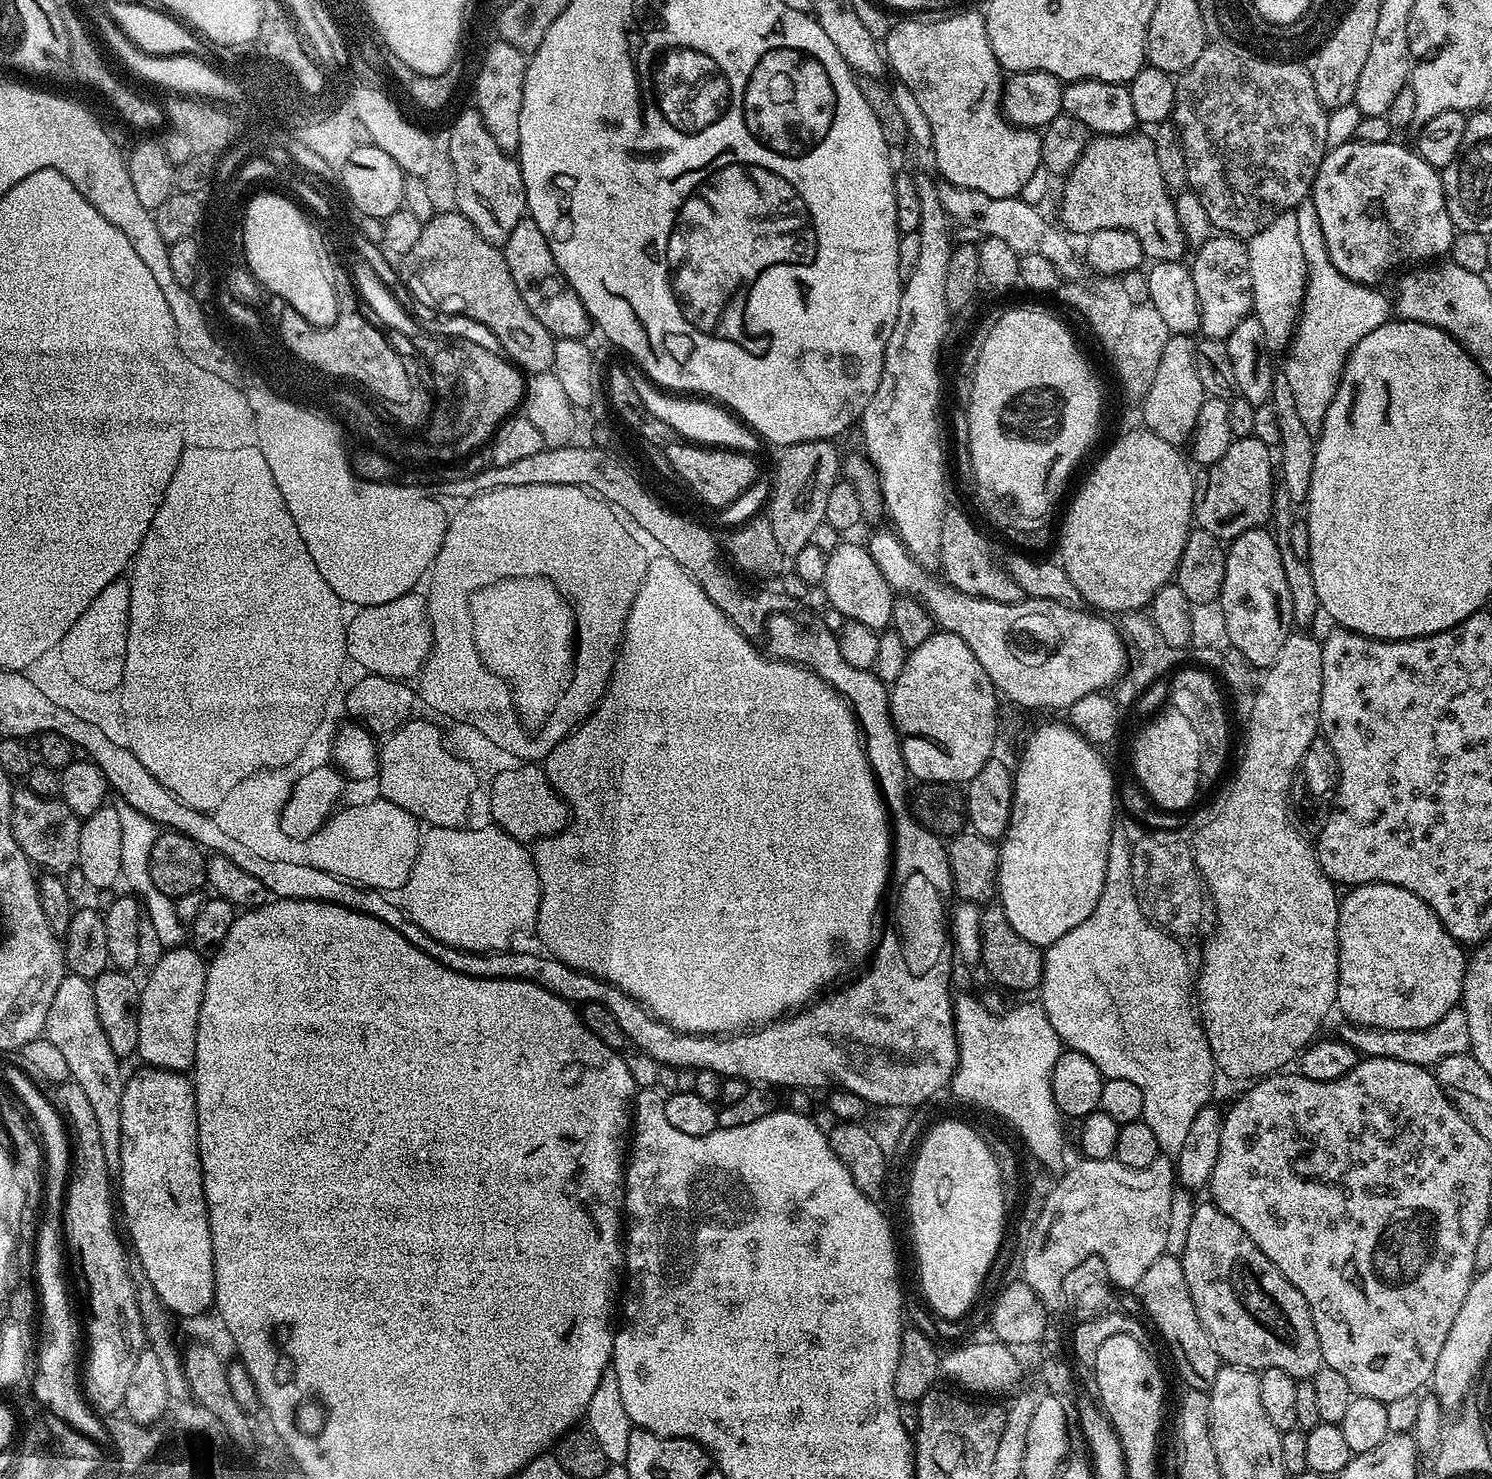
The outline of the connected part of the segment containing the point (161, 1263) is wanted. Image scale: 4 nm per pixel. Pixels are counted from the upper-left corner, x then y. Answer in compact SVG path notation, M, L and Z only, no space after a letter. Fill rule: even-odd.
M141 1067L137 1076L128 1076L124 1093L122 1094L122 1174L118 1181L118 1204L124 1207L122 1220L128 1223L128 1236L131 1251L136 1251L135 1259L142 1266L150 1286L158 1294L158 1298L169 1312L177 1317L185 1318L192 1315L202 1315L213 1307L216 1295L214 1294L214 1254L210 1242L210 1222L208 1221L208 1207L206 1206L206 1194L202 1182L202 1166L200 1165L200 1151L196 1141L196 1089L192 1087L191 1079L183 1072L171 1072L165 1068Z

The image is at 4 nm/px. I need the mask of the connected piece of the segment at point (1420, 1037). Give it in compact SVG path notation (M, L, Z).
M1463 1007L1452 1008L1434 1026L1422 1030L1382 1030L1381 1028L1362 1028L1344 1026L1338 1032L1339 1039L1355 1048L1361 1057L1381 1056L1394 1058L1398 1062L1410 1062L1414 1066L1431 1069L1440 1064L1442 1058L1450 1058L1454 1054L1465 1054L1469 1051L1470 1026L1466 1026L1466 1014Z

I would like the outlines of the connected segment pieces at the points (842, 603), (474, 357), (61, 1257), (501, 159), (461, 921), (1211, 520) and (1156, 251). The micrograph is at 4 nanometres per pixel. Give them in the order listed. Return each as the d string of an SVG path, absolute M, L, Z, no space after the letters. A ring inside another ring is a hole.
M863 543L840 544L828 552L823 586L829 595L832 610L840 611L845 621L853 620L875 630L884 630L891 625L894 601L892 587L886 578L882 578L882 570L878 570L874 558Z
M356 264L351 270L356 279L356 288L364 299L363 307L385 329L393 328L398 335L405 336L420 351L427 370L436 372L436 384L440 384L440 389L434 393L434 407L427 424L434 442L444 444L446 450L459 450L462 453L476 445L488 432L496 431L503 420L507 420L521 407L526 380L521 369L511 360L472 342L441 334L431 336L426 329L416 325L415 318L410 314L412 312L395 300L391 290L379 280L368 264L365 267Z
M13 1066L6 1072L6 1078L8 1078L9 1086L20 1095L19 1103L26 1109L27 1115L31 1117L34 1124L35 1122L37 1124L35 1127L42 1141L43 1163L49 1163L52 1166L52 1208L42 1208L44 1225L41 1226L40 1237L36 1240L36 1264L34 1260L34 1283L38 1289L38 1308L42 1314L44 1311L44 1328L52 1340L46 1341L44 1349L40 1352L38 1367L44 1371L44 1376L34 1376L34 1383L40 1387L40 1396L44 1396L44 1400L48 1400L48 1404L52 1404L52 1408L56 1408L60 1416L68 1416L72 1424L80 1424L80 1430L84 1428L84 1432L92 1432L92 1436L104 1436L99 1422L92 1419L92 1416L88 1416L88 1412L84 1412L84 1404L80 1404L81 1396L76 1396L76 1384L81 1380L81 1377L74 1374L78 1357L75 1344L76 1320L72 1317L72 1304L68 1301L69 1277L66 1275L66 1245L62 1239L62 1201L70 1167L70 1137L65 1129L64 1121L56 1112L56 1105L47 1095L44 1097L36 1089L37 1081L29 1073Z
M466 115L456 122L452 145L446 148L446 156L456 160L453 178L456 186L456 207L486 238L486 242L503 246L510 238L520 219L526 216L528 199L524 193L524 179L519 163L504 152L490 138L490 132L477 115Z
M429 827L422 840L422 854L414 862L413 869L410 870L409 880L405 882L402 889L404 911L423 932L430 934L430 938L434 938L451 948L461 948L464 952L517 952L519 948L528 948L528 944L532 944L532 920L536 920L536 872L532 872L532 864L528 864L528 856L524 856L524 852L520 852L520 850L519 842L501 827Z
M1247 436L1241 440L1233 439L1232 445L1218 458L1218 462L1207 465L1204 477L1199 477L1192 503L1192 514L1196 528L1214 534L1222 542L1231 542L1237 536L1246 534L1255 528L1264 528L1273 519L1274 497L1272 498L1272 480L1274 484L1274 452L1259 440L1257 436Z
M1096 134L1089 139L1083 154L1063 181L1059 223L1069 233L1077 232L1081 238L1096 231L1121 228L1137 236L1149 261L1183 261L1186 241L1178 226L1173 193L1162 182L1162 174L1158 174L1152 136L1136 135Z

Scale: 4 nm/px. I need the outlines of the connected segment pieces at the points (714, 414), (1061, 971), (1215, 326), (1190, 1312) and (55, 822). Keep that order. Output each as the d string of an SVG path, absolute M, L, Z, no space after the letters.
M630 364L625 369L629 381L631 381L640 400L645 404L646 409L666 422L685 441L701 446L721 447L725 450L745 454L755 453L754 450L760 443L759 436L723 405L704 398L667 394L648 379L639 365Z
M1120 826L1113 827L1102 898L1098 898L1094 914L1090 914L1082 926L1074 926L1070 934L1062 934L1058 942L1043 949L1044 974L1038 1000L1064 1046L1086 1054L1105 1080L1126 1078L1126 1082L1134 1082L1134 1086L1142 1090L1142 1118L1146 1126L1154 1130L1161 1153L1176 1158L1198 1110L1211 1101L1208 1099L1212 1096L1212 1079L1218 1076L1218 1069L1194 1003L1194 968L1192 972L1188 956L1180 945L1183 943L1171 932L1153 924L1138 906L1130 874L1131 857L1130 839Z
M1213 234L1195 252L1196 257L1190 261L1190 269L1197 290L1199 331L1207 339L1227 341L1234 326L1238 326L1238 322L1242 322L1247 316L1253 315L1247 243L1235 236Z
M1162 1255L1152 1263L1150 1270L1142 1274L1142 1282L1138 1289L1145 1295L1152 1314L1164 1328L1165 1336L1172 1341L1180 1367L1184 1369L1191 1384L1198 1384L1198 1391L1208 1392L1214 1386L1214 1378L1218 1378L1218 1370L1222 1366L1220 1355L1214 1350L1202 1322L1198 1322L1198 1314L1194 1310L1194 1302L1190 1298L1190 1290L1186 1286L1186 1274L1182 1274L1179 1256Z
M24 786L13 791L11 830L15 841L33 865L42 866L53 875L67 875L77 865L81 823L81 819L57 797L38 796Z

